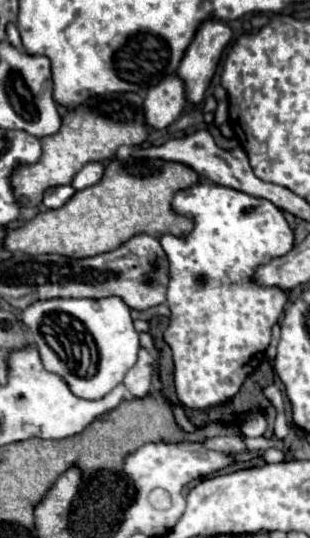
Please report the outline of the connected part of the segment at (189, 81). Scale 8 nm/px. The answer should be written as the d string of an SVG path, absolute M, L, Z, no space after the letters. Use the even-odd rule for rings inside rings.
M208 18L198 26L178 68L178 74L182 74L186 86L190 86L190 104L202 100L230 38L232 30L222 20Z

